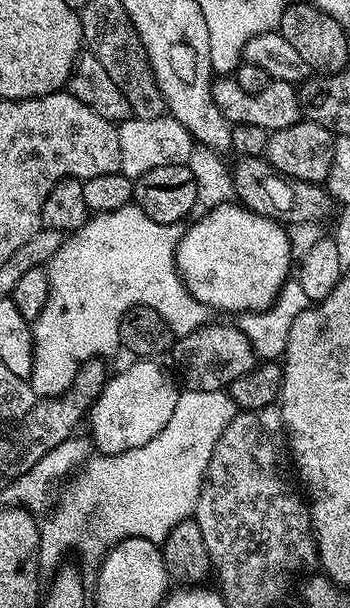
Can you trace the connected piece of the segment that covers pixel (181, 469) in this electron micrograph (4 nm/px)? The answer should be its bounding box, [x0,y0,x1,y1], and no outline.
[40,389,239,568]

